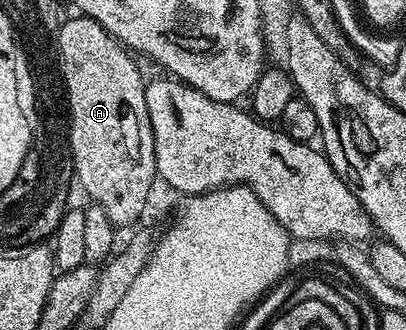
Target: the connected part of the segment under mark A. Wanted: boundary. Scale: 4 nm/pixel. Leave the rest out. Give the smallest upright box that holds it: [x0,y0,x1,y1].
[60,16,157,226]

